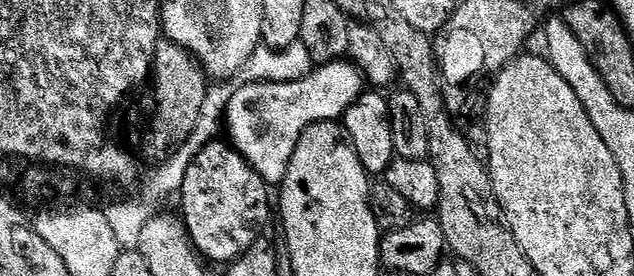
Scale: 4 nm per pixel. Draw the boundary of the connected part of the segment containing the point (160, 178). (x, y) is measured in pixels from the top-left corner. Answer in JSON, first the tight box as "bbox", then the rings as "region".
{"bbox":[104,83,232,250],"region":[[[218,83],[207,92],[206,98],[204,99],[204,107],[200,111],[200,119],[196,119],[196,127],[192,131],[192,135],[188,135],[188,139],[177,146],[179,149],[176,150],[177,148],[175,148],[173,152],[165,158],[167,161],[164,162],[147,181],[145,178],[145,180],[141,182],[140,190],[142,189],[142,194],[140,194],[139,197],[134,197],[131,201],[118,201],[115,205],[105,206],[104,212],[108,219],[108,224],[112,227],[112,235],[116,235],[116,243],[118,244],[119,250],[137,250],[140,235],[144,232],[144,223],[148,223],[155,217],[156,210],[159,208],[157,205],[160,204],[161,201],[168,200],[173,193],[174,196],[181,194],[184,175],[188,171],[192,159],[196,159],[196,155],[200,155],[200,151],[203,147],[211,144],[211,142],[217,138],[214,136],[217,135],[218,129],[220,133],[220,130],[223,128],[226,105],[230,102],[232,92],[231,86],[228,86],[229,84],[226,83]]]}

